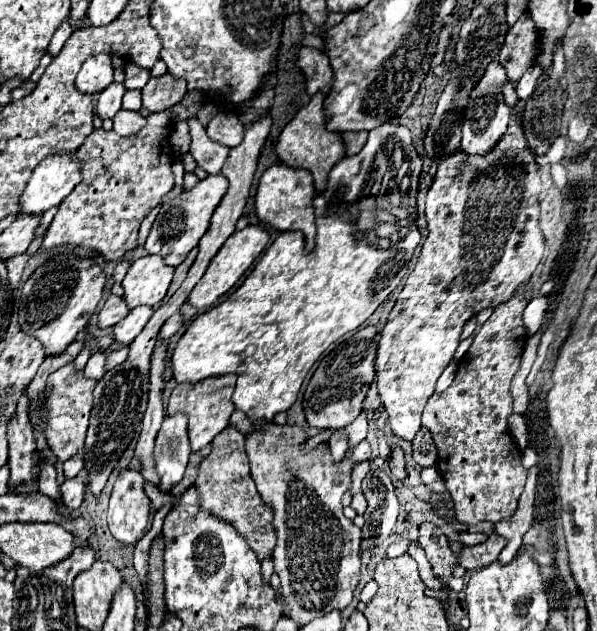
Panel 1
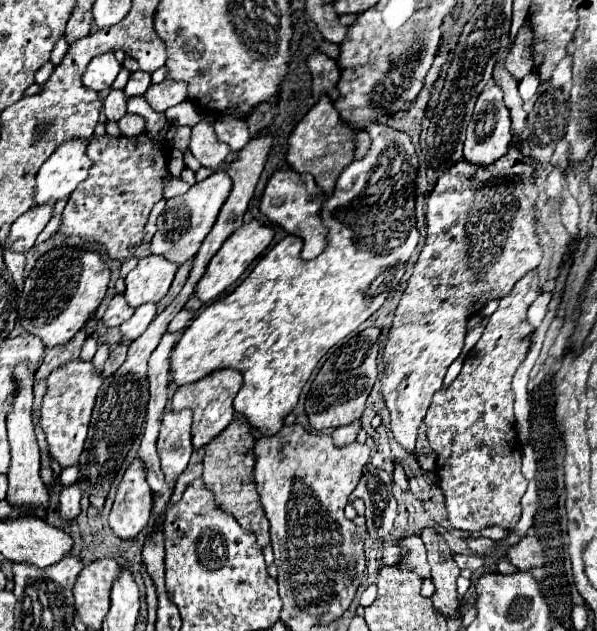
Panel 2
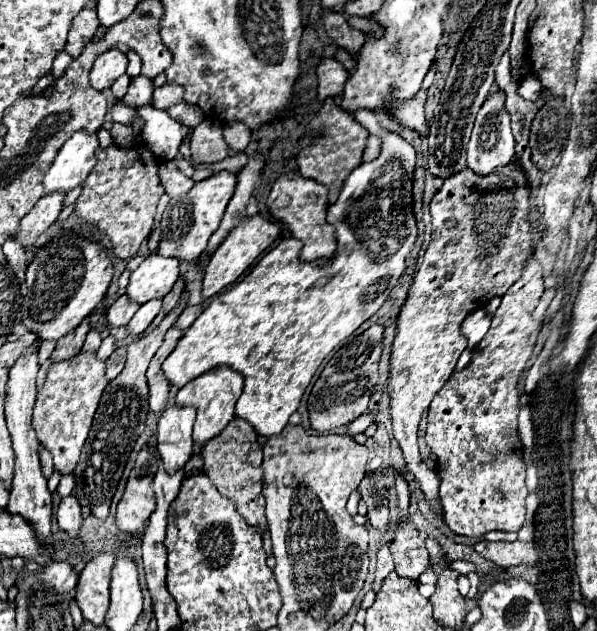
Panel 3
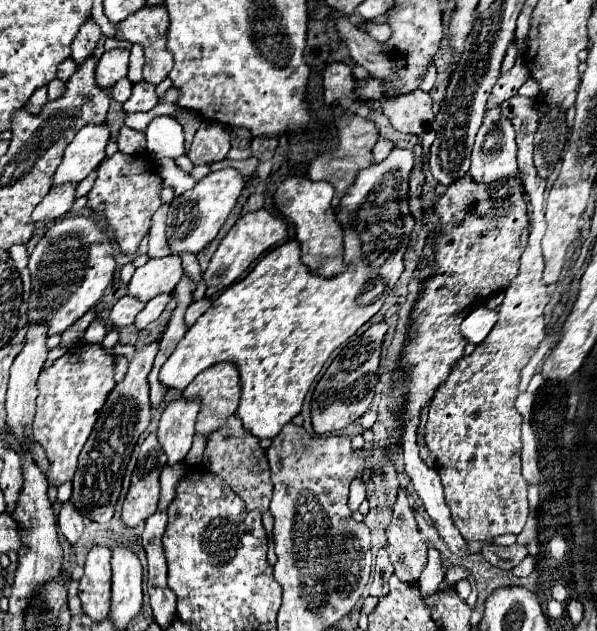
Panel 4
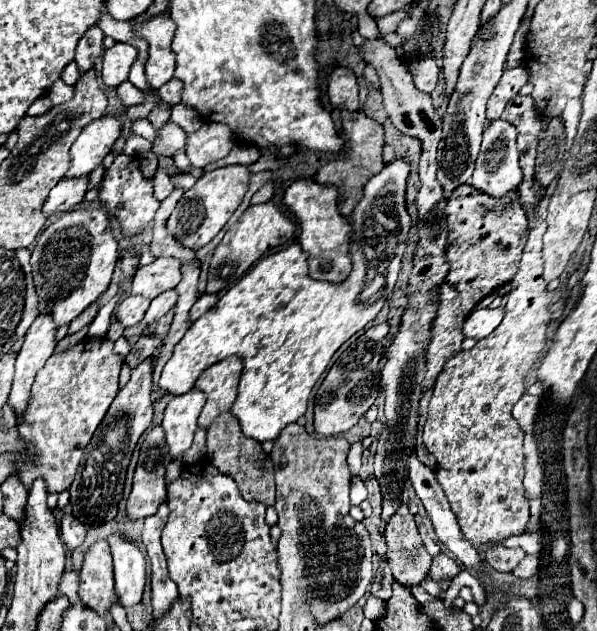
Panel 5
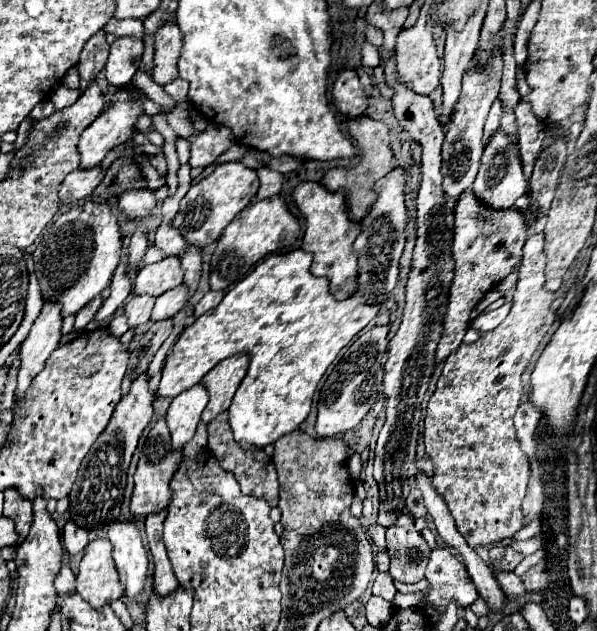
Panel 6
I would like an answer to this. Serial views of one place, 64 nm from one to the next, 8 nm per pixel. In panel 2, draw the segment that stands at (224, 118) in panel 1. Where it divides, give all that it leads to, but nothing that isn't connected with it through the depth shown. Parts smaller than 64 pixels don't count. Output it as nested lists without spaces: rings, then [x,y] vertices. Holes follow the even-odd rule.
[[[226,114],[214,122],[214,132],[216,132],[216,138],[220,142],[228,144],[234,152],[240,150],[250,140],[246,122],[242,118],[234,118],[234,116],[226,116]]]

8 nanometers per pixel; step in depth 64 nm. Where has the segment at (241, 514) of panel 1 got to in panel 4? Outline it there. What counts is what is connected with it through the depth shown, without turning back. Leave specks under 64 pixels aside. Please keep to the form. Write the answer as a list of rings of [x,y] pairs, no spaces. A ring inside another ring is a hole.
[[[232,416],[232,420],[224,428],[208,436],[206,450],[204,450],[204,464],[214,476],[220,476],[222,482],[244,500],[248,512],[260,510],[264,514],[268,510],[270,496],[272,496],[272,482],[270,482],[266,452],[260,448],[258,438],[252,438],[246,432],[238,416]]]

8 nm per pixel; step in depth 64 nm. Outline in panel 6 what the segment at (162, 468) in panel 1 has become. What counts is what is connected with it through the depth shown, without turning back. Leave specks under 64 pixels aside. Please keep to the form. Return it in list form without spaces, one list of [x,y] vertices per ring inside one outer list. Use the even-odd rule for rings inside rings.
[[[202,384],[192,386],[190,390],[178,394],[172,400],[166,412],[166,424],[170,428],[174,450],[186,446],[192,440],[196,426],[200,422],[200,414],[206,408],[206,404],[208,404],[208,392]]]

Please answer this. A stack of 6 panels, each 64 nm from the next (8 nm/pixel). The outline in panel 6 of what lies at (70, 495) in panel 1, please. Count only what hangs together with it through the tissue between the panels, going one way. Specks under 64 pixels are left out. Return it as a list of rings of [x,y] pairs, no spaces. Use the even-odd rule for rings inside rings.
[[[68,520],[64,530],[62,530],[62,542],[64,542],[64,548],[70,554],[76,554],[76,552],[86,548],[86,544],[88,544],[88,532],[84,528],[72,524],[72,520]]]

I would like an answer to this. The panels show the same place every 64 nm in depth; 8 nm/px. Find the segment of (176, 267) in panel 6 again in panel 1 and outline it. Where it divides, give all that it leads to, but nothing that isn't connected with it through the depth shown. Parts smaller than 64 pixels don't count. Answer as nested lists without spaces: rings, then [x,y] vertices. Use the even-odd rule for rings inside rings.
[[[144,256],[132,262],[132,266],[126,272],[126,278],[122,280],[124,288],[124,300],[128,308],[136,306],[158,306],[172,282],[174,268],[164,264],[160,256]]]

